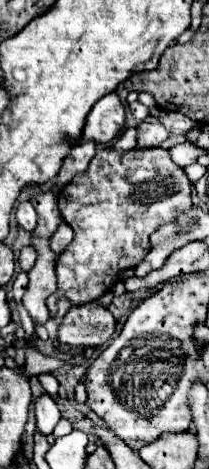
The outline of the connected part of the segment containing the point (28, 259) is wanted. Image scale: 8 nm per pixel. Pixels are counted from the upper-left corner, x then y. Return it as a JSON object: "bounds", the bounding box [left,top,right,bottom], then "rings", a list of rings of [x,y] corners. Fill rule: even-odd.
{"bounds":[19,245,37,271],"rings":[[[27,245],[19,251],[19,265],[23,271],[29,271],[35,265],[35,259],[37,259],[37,251],[33,251],[31,245]]]}

